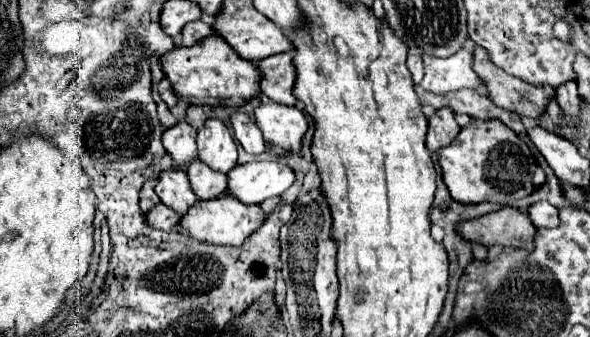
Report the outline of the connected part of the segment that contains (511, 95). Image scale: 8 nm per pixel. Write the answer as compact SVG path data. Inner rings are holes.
M475 46L473 52L473 70L487 86L487 98L499 108L511 110L519 116L537 118L545 114L549 98L555 98L551 86L533 86L515 76L507 76L505 70L499 70L481 46Z

